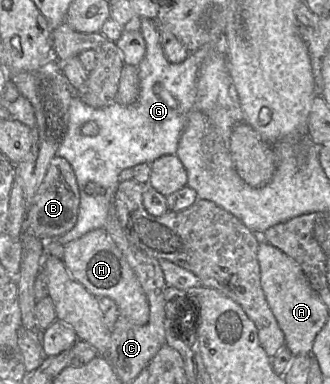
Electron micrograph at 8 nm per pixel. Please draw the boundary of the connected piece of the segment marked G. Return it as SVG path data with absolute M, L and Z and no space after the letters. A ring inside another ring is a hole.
M144 18L141 20L141 35L145 42L145 56L138 65L139 95L137 100L130 105L121 105L118 102L103 107L93 108L74 95L68 110L68 124L65 138L59 146L56 155L65 158L73 168L80 193L78 218L75 226L55 241L64 246L86 233L105 229L106 218L110 205L113 203L115 192L119 185L119 175L126 168L133 168L138 164L151 164L156 159L165 155L175 155L182 132L185 129L188 116L195 107L197 95L197 79L200 66L211 51L211 47L202 47L189 56L182 63L170 63L162 50L161 32L155 20ZM88 122L94 122L99 127L96 136L84 136L81 128ZM88 183L95 183L105 190L105 194L91 195L86 192Z

